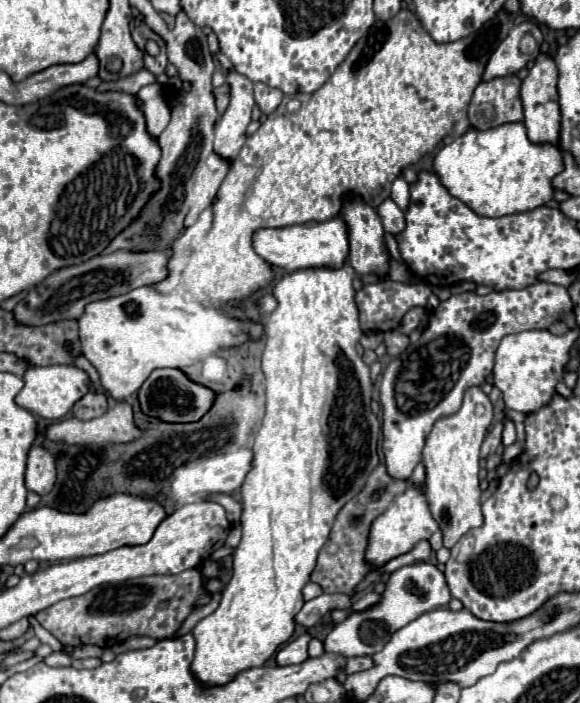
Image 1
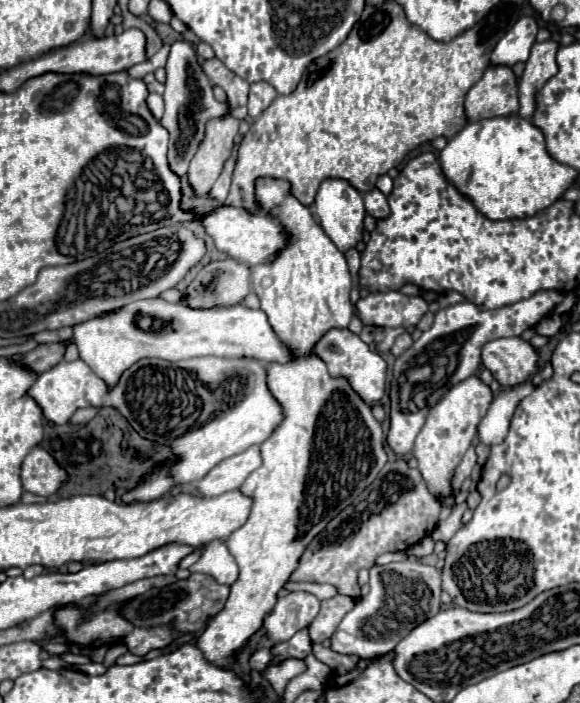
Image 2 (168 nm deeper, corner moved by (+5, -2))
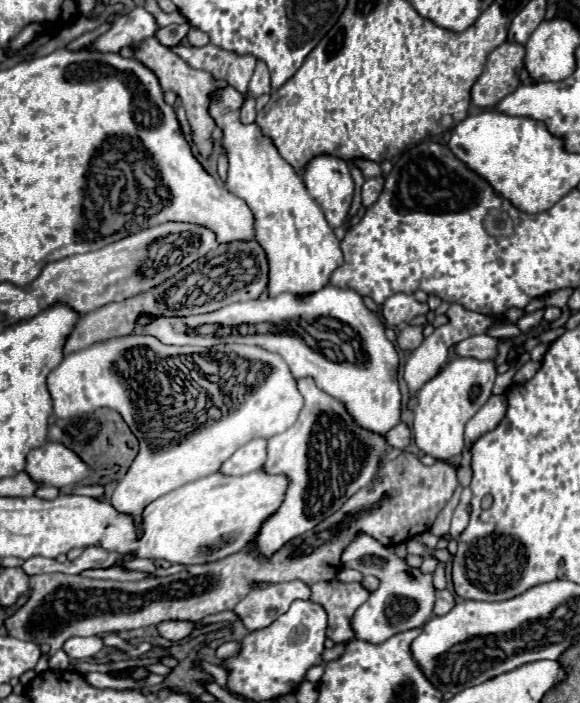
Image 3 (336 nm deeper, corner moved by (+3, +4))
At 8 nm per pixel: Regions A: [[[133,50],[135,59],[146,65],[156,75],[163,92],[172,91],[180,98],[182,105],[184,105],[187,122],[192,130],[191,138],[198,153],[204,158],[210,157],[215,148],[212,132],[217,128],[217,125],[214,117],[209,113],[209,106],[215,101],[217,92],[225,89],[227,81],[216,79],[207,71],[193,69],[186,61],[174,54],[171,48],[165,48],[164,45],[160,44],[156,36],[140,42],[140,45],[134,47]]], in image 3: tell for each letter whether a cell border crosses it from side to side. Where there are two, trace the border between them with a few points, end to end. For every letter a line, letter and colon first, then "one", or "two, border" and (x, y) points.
A: one

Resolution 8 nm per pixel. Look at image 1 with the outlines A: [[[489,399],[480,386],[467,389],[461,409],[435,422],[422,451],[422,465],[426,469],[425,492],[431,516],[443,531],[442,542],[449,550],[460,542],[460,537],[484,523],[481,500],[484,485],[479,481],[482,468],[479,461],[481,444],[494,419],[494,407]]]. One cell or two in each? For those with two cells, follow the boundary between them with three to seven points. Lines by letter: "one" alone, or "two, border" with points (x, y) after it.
A: one

